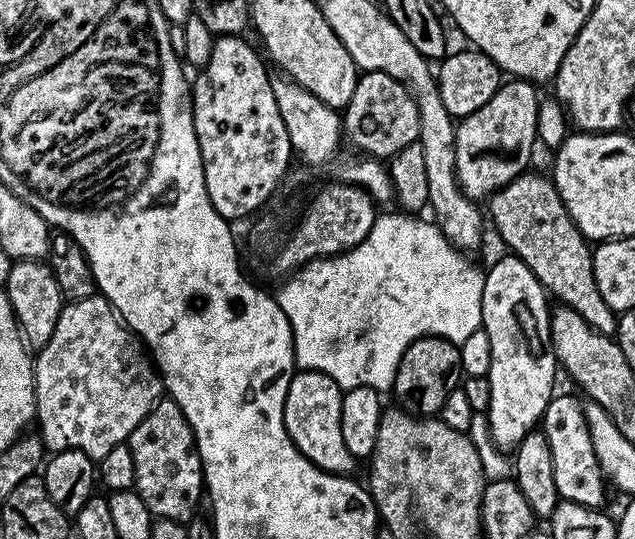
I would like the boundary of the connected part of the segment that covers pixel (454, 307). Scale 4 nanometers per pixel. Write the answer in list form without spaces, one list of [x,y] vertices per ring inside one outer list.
[[[383,211],[376,216],[369,235],[365,235],[365,239],[361,239],[361,243],[357,243],[357,247],[339,253],[335,257],[316,257],[314,261],[302,265],[300,269],[296,269],[294,273],[290,274],[284,280],[287,282],[280,287],[279,293],[277,292],[277,300],[281,311],[285,311],[293,331],[296,366],[300,370],[312,369],[318,373],[329,375],[329,379],[336,381],[340,389],[344,391],[353,387],[373,387],[380,391],[386,391],[386,389],[390,390],[394,386],[397,367],[401,363],[401,355],[405,355],[409,344],[407,321],[475,321],[471,323],[479,323],[483,320],[481,315],[481,295],[483,294],[484,270],[482,268],[479,270],[467,258],[470,256],[466,252],[456,249],[451,240],[440,231],[434,220],[422,221],[422,216],[408,215],[403,211],[387,212],[391,211]]]

